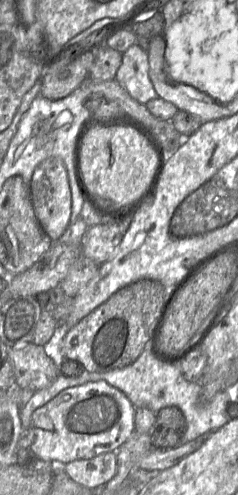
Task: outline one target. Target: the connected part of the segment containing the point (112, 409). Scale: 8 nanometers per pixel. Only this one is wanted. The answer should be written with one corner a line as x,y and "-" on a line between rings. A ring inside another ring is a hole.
105,381
67,388
32,413
29,429
33,431
35,439
29,449
33,457
51,462
53,467
77,459
91,459
106,452
116,452
135,431
135,410
136,407
124,393

